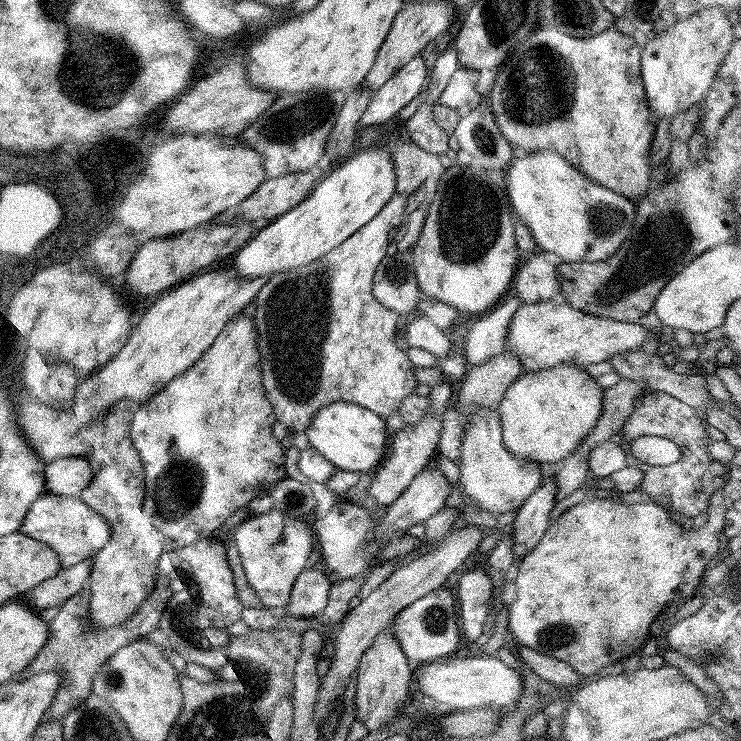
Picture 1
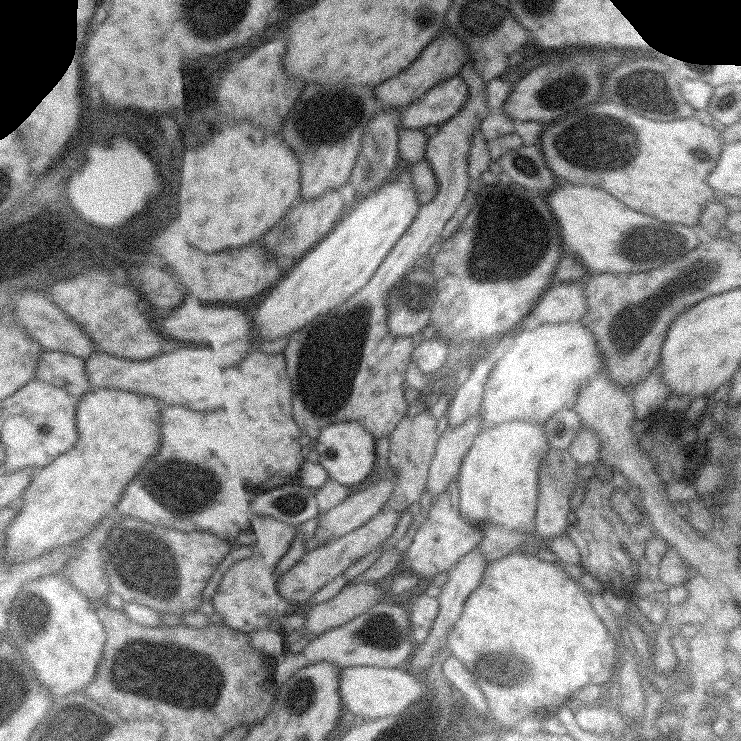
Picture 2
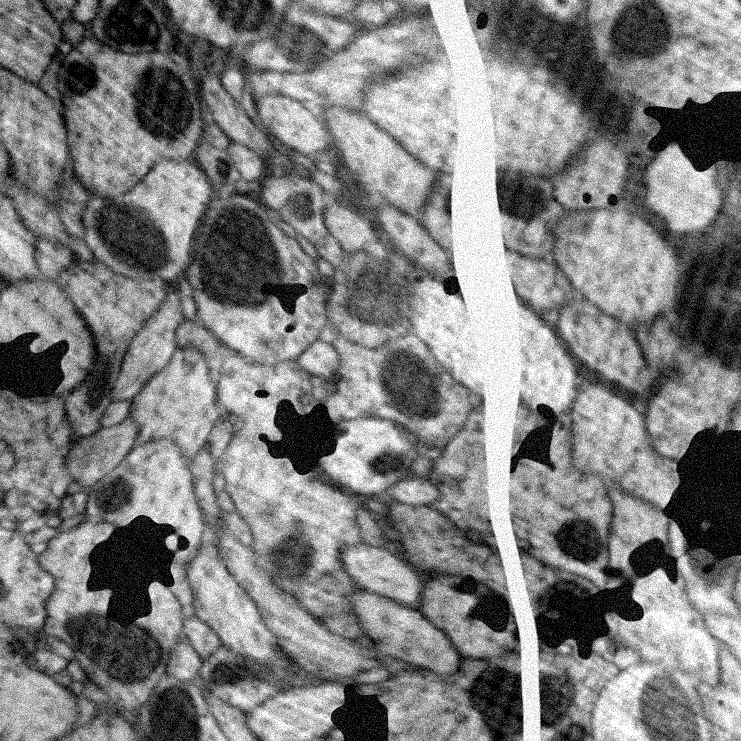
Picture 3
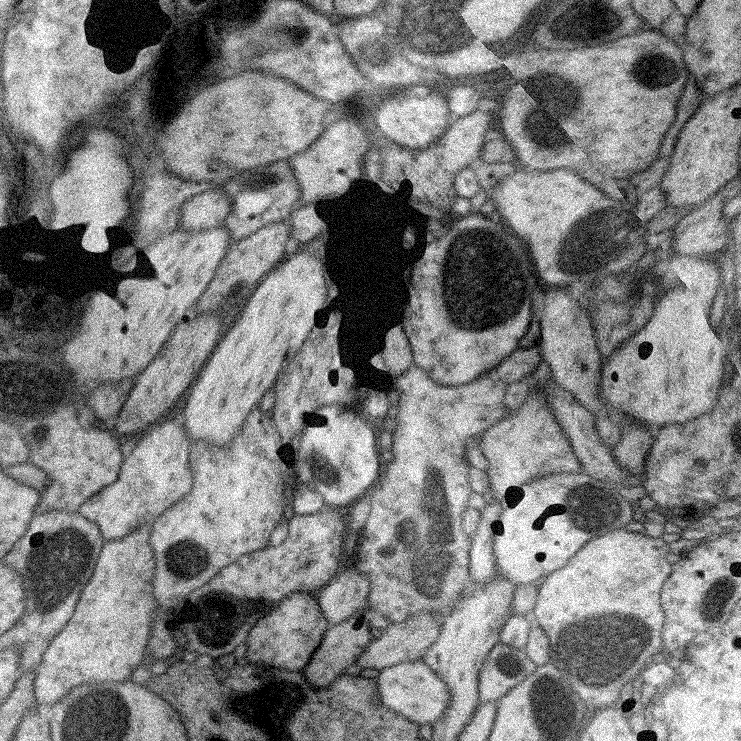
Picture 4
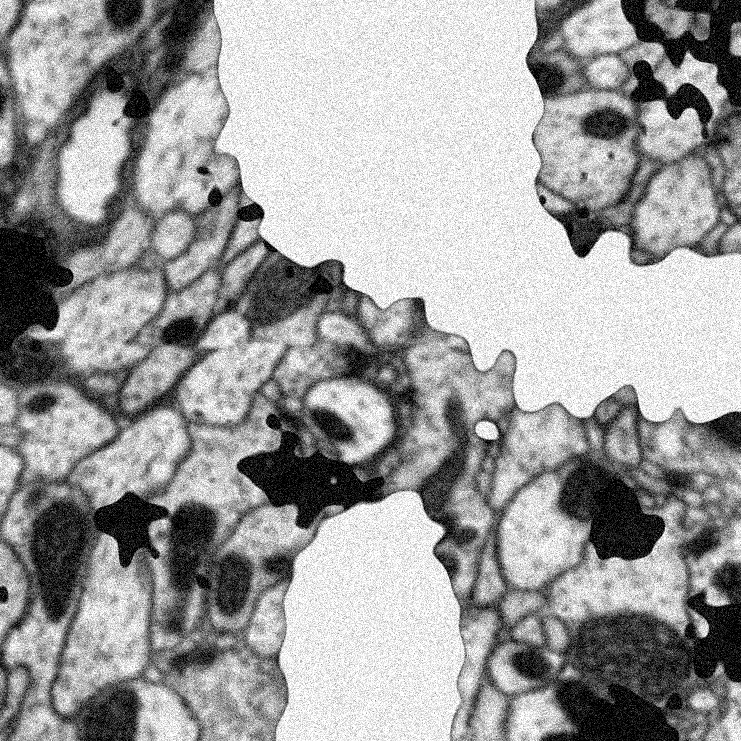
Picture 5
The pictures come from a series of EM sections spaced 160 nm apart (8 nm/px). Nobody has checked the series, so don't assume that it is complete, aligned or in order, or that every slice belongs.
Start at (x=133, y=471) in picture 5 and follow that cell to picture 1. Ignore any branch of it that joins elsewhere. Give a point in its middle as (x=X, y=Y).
(x=179, y=330)

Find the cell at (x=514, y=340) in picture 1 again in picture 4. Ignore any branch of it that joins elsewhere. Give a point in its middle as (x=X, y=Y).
(x=532, y=443)

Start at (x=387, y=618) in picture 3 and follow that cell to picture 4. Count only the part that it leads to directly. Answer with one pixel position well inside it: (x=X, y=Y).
(x=346, y=641)

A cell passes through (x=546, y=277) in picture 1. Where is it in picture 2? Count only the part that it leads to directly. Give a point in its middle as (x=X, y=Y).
(x=564, y=303)

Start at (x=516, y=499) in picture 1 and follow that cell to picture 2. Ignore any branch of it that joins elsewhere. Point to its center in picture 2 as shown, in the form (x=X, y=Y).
(x=445, y=536)

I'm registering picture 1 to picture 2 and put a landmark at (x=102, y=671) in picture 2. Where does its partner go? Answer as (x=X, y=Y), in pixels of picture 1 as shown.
(x=186, y=731)

